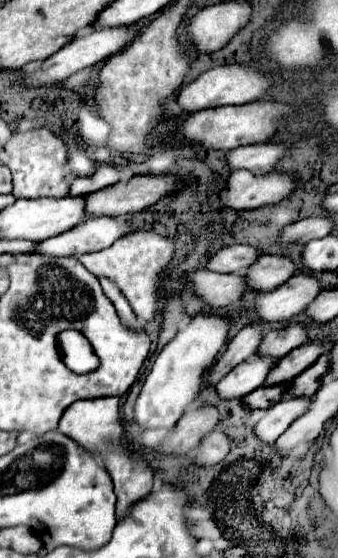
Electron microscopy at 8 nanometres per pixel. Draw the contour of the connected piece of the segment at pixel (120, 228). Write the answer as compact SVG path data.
M90 218L68 232L34 244L32 252L50 256L80 256L86 252L98 252L132 230L134 228L130 228L124 218Z

